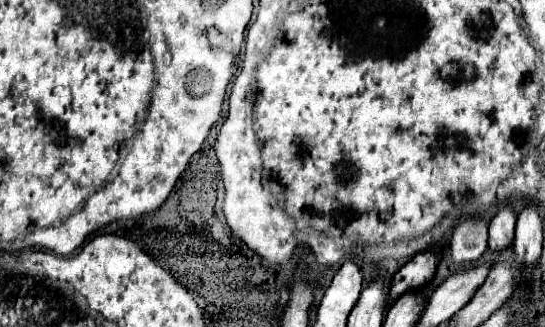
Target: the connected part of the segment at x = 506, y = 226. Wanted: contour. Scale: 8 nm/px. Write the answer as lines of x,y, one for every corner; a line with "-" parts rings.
502,207
498,215
490,221
490,243
488,247
492,251
500,251
514,241
514,223
516,223
516,213
512,207

